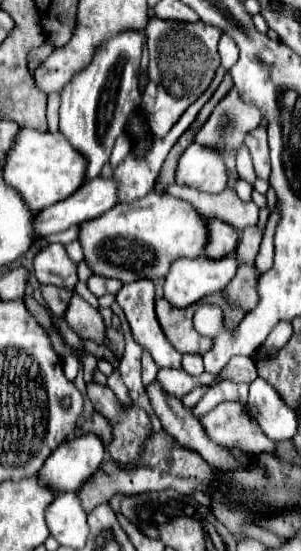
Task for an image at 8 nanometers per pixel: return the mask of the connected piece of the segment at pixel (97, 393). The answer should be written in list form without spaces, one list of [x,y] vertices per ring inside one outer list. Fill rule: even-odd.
[[[95,382],[87,384],[87,396],[93,402],[95,410],[111,422],[111,428],[113,428],[113,440],[109,442],[111,458],[117,464],[127,464],[127,462],[131,464],[131,462],[139,460],[141,454],[143,454],[143,444],[151,436],[149,414],[143,408],[139,408],[139,406],[125,406],[125,404],[121,404],[119,398],[107,386],[101,386],[101,384],[95,384]]]

